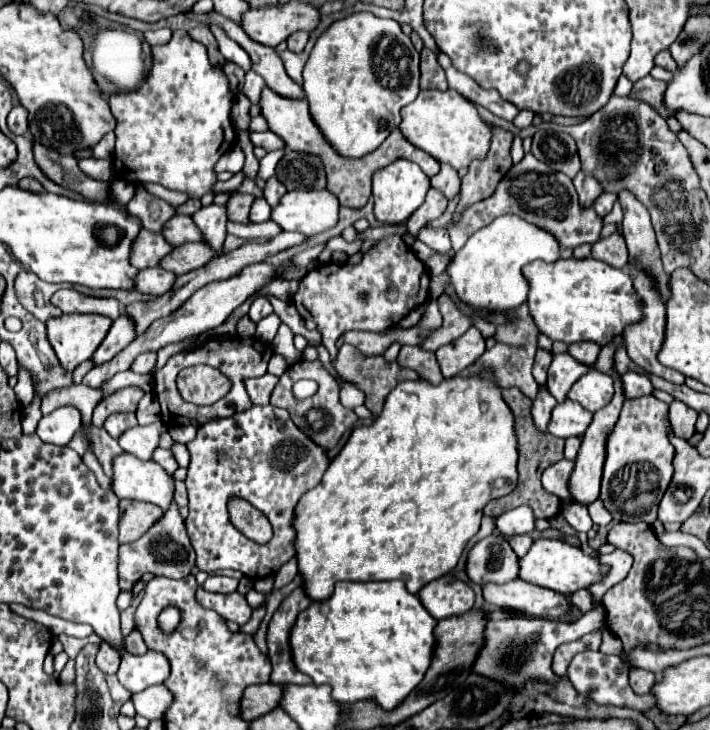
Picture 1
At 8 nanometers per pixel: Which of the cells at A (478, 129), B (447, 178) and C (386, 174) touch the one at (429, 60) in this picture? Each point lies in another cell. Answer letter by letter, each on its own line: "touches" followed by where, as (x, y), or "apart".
A: touches (434, 89)
B: apart
C: apart

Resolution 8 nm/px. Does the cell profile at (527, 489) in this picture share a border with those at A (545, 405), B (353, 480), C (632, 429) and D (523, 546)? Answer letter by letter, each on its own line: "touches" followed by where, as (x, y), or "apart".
A: touches (533, 419)
B: touches (517, 451)
C: apart
D: apart

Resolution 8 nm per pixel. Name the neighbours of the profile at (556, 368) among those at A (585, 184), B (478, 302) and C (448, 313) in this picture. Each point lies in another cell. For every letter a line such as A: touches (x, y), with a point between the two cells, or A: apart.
A: apart
B: apart
C: apart

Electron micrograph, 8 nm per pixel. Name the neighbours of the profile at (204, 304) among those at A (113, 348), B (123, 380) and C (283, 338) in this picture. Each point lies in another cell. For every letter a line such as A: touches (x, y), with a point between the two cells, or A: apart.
A: touches (117, 352)
B: touches (114, 375)
C: apart

